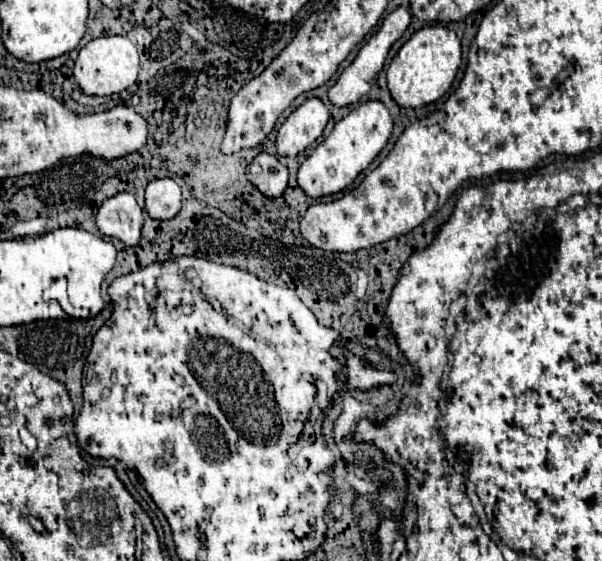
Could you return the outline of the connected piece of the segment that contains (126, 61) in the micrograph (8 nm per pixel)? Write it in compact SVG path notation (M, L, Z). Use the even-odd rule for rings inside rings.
M102 36L102 38L90 40L80 50L74 66L74 78L78 86L84 90L84 94L110 96L132 86L138 78L138 70L140 70L138 52L134 44L130 44L130 40L124 40L122 36Z

